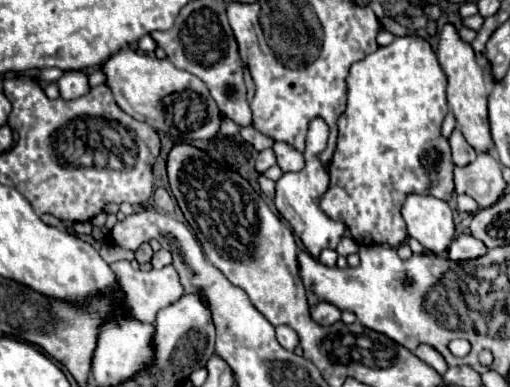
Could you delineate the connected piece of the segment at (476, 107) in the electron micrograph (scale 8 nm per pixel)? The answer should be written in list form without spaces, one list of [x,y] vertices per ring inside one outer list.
[[[445,24],[439,30],[439,46],[437,46],[437,58],[443,68],[443,72],[449,78],[447,84],[447,102],[451,112],[455,114],[457,126],[461,128],[467,142],[477,150],[485,152],[491,148],[491,132],[489,132],[489,120],[487,120],[487,96],[489,96],[489,84],[485,82],[485,74],[479,68],[475,60],[475,52],[471,44],[461,40],[457,28],[453,24]]]

